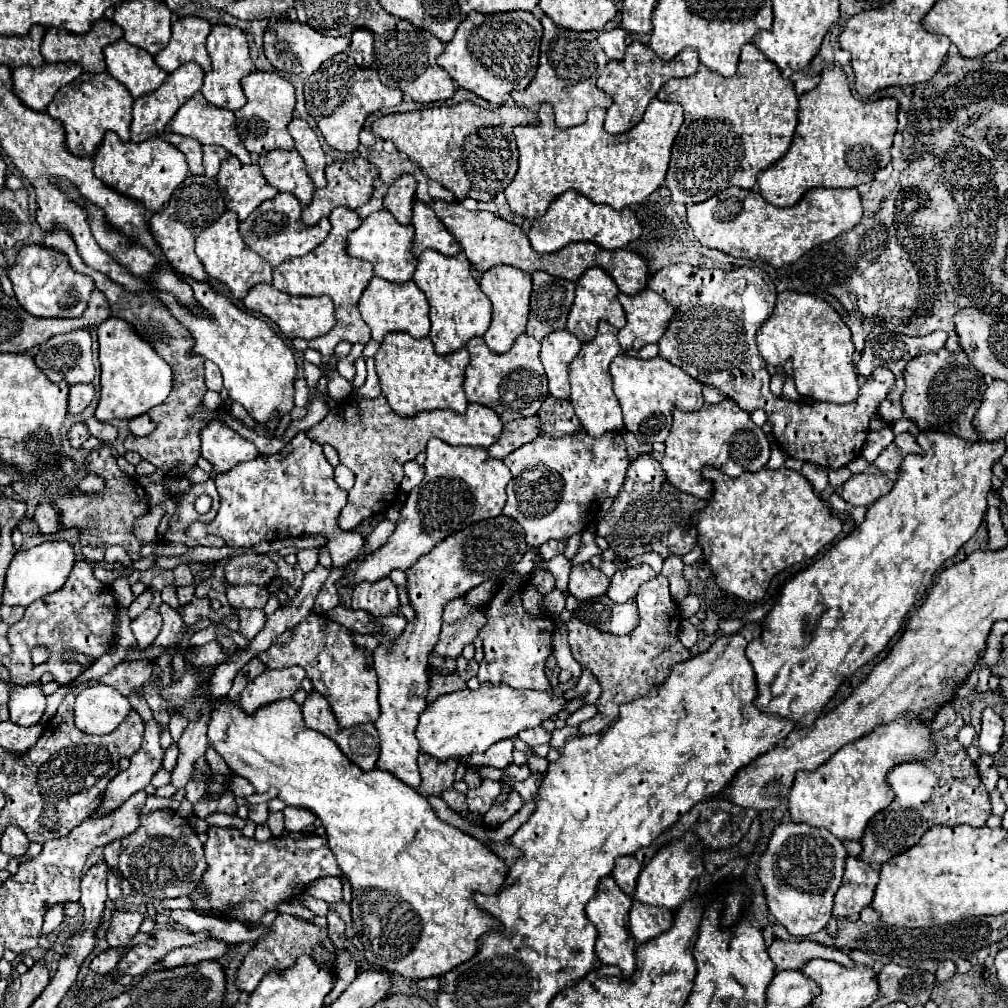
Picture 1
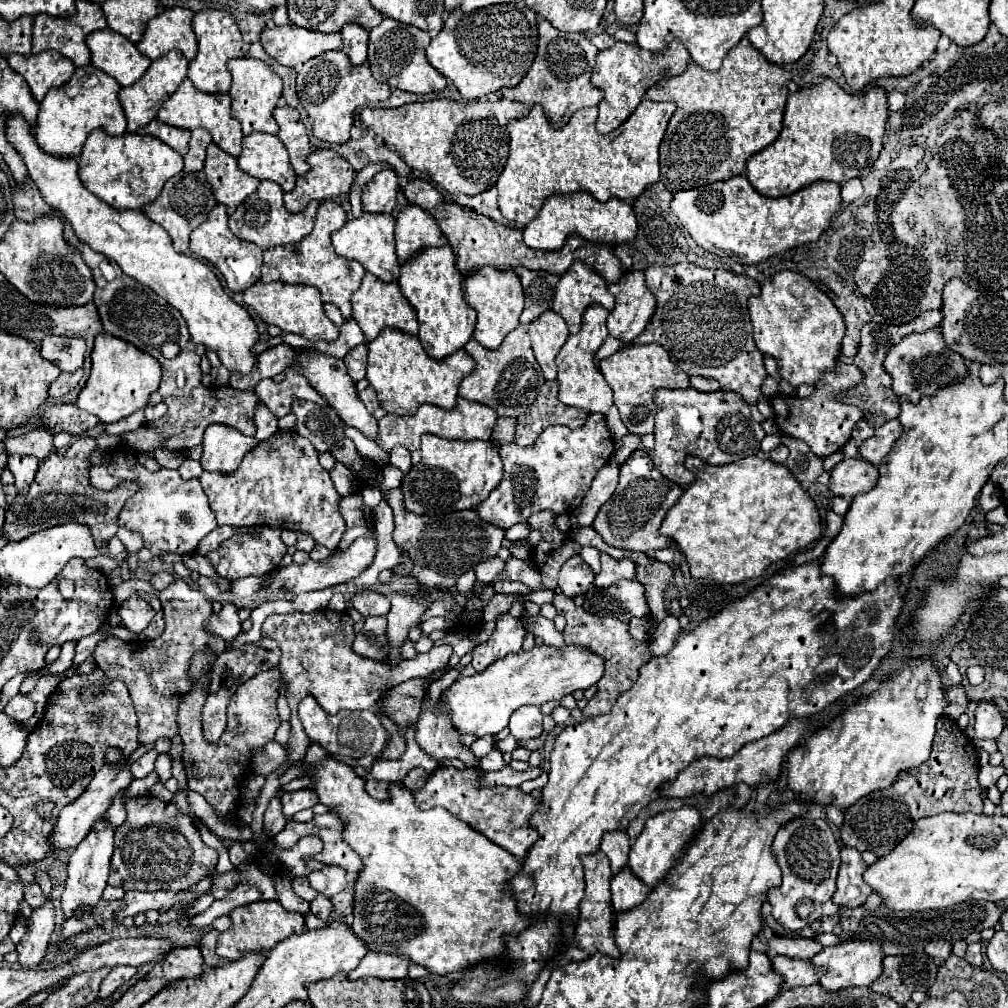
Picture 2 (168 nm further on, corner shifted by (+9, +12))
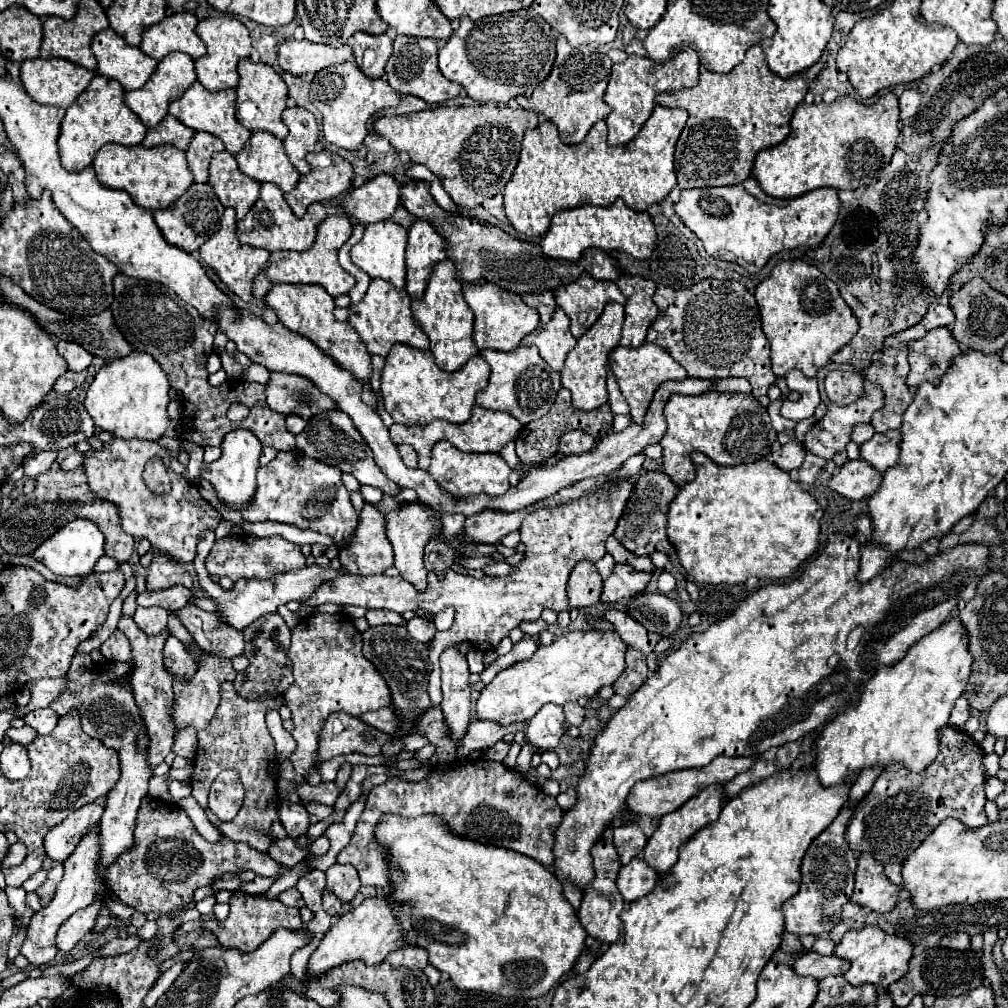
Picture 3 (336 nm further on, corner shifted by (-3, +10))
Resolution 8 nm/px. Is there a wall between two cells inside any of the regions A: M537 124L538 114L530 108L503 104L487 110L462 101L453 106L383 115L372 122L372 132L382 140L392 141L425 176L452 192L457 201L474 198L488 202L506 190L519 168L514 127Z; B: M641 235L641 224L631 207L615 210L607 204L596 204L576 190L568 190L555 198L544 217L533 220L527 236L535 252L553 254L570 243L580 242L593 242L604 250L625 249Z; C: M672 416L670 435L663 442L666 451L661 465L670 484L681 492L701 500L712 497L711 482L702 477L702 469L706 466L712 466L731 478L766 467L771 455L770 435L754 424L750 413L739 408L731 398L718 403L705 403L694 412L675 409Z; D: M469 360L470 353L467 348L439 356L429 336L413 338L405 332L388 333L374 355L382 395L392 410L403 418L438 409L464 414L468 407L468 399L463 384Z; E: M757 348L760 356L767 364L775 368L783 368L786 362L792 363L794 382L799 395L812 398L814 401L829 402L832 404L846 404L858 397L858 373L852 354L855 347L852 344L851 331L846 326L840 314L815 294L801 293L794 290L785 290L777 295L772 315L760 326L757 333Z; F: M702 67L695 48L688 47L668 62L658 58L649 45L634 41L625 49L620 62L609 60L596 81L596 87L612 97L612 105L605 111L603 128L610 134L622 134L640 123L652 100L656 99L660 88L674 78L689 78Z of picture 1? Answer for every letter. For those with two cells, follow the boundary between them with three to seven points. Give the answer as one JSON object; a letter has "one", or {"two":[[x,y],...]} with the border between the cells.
{"A":"one","B":"one","C":"one","D":"one","E":"one","F":"one"}

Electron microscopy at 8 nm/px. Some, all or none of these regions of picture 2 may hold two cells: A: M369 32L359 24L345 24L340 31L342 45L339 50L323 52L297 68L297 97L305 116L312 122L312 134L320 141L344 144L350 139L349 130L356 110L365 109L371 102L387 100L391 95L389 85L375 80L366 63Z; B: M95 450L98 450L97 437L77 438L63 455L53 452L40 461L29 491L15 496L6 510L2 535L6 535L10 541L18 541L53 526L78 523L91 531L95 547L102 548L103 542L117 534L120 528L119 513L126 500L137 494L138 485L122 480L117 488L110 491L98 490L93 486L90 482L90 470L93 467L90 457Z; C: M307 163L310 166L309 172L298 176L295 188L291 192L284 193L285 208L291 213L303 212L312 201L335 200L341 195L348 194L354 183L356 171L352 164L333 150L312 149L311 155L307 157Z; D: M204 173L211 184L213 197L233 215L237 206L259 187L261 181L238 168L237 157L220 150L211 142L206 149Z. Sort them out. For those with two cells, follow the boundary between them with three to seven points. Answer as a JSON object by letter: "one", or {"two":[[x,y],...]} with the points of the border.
{"A":{"two":[[340,48],[354,65],[365,63]]},"B":"one","C":"one","D":"one"}

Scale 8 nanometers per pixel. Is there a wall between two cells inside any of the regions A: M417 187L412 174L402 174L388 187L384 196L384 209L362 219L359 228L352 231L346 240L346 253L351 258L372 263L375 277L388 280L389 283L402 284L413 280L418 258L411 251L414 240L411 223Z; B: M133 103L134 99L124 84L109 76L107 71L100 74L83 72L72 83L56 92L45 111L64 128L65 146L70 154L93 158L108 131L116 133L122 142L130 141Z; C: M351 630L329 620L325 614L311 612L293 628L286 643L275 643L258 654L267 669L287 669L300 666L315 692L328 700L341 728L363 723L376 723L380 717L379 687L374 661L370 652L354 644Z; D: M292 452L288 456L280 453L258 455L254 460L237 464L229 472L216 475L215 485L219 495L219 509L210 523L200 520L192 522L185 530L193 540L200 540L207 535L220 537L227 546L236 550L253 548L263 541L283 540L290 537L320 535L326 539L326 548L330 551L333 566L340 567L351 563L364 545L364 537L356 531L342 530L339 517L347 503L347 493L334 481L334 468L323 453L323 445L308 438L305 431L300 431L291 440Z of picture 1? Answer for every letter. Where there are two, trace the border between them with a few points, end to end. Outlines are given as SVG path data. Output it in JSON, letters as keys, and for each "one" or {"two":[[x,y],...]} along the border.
{"A":{"two":[[382,209],[385,209],[399,223],[410,224]]},"B":"one","C":"one","D":"one"}

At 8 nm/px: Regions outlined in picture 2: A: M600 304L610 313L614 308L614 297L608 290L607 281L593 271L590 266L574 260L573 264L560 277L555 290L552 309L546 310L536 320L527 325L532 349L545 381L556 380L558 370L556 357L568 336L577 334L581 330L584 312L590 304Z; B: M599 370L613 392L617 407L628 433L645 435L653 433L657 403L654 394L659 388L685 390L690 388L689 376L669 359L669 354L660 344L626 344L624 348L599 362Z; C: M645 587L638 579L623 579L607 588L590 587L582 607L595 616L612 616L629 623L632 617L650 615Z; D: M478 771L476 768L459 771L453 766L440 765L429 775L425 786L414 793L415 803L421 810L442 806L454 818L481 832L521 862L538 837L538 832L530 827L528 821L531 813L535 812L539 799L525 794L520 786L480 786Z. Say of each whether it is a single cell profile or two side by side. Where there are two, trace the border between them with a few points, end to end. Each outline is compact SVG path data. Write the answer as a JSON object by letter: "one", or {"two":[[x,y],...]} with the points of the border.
{"A":{"two":[[552,308],[564,321],[570,334]]},"B":"one","C":"one","D":"one"}

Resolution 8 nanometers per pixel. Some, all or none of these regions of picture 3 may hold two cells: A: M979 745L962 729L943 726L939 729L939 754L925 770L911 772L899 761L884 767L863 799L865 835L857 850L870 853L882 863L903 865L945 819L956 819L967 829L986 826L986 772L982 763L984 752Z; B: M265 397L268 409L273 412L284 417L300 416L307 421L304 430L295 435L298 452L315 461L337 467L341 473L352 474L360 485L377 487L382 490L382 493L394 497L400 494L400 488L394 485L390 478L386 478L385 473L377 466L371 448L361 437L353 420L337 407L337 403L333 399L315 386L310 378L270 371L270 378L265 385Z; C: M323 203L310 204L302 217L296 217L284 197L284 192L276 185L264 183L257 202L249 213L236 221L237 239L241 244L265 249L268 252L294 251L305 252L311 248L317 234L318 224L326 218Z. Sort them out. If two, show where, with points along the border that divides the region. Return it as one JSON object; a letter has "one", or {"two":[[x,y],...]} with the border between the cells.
{"A":"one","B":{"two":[[337,408],[317,413],[307,421]]},"C":"one"}

